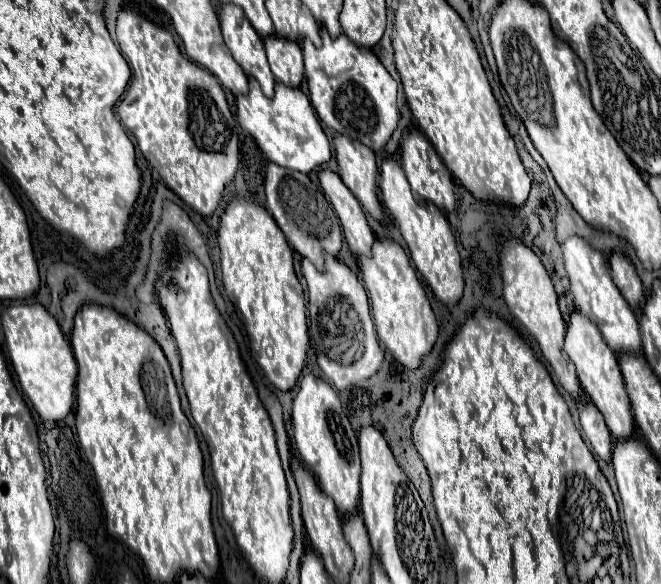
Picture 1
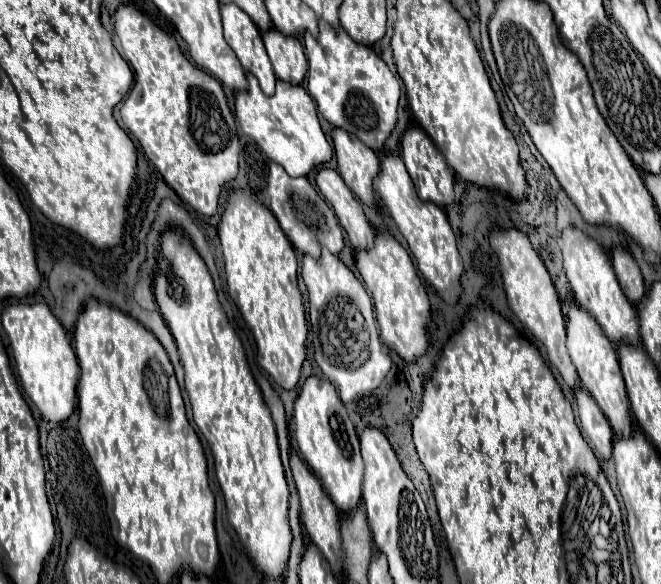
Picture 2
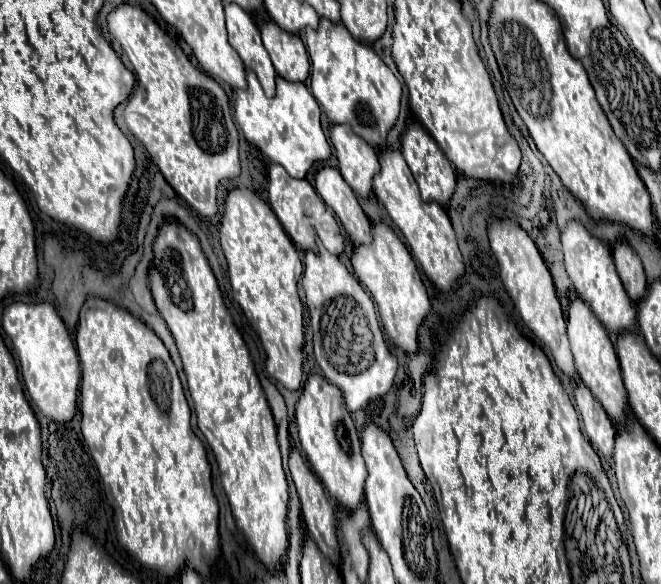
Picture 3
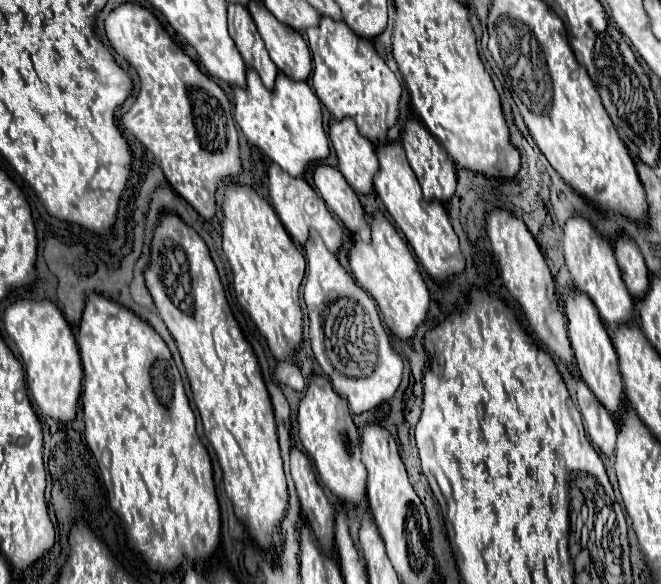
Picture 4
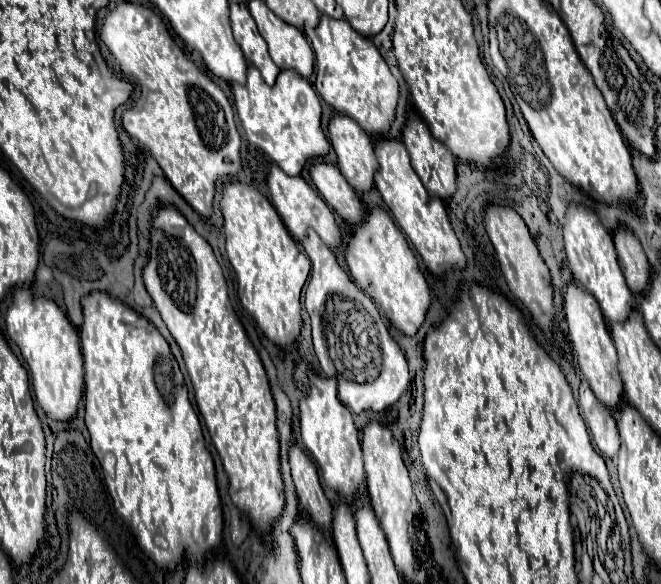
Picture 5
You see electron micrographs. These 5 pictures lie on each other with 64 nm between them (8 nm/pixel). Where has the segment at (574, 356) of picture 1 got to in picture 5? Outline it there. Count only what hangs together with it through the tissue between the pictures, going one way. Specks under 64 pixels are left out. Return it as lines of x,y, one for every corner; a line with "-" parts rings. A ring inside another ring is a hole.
568,286
566,294
564,294
564,314
566,314
568,336
570,336
570,342
572,342
574,358
580,366
580,372
588,380
588,384
590,384
592,392
596,394
596,398
604,406
616,408
620,398
622,398
622,380
620,380
620,374
618,374
616,348
614,348
612,338
610,338
604,316
600,312
600,306
592,298
592,294
588,294
584,288

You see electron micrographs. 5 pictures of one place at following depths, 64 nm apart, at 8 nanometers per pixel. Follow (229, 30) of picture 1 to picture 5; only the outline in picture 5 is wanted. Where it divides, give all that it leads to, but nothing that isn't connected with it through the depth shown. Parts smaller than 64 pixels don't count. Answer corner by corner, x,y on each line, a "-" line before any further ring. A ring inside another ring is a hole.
232,2
230,4
230,22
232,22
232,34
234,34
234,40
240,44
242,52
244,52
244,58
254,64
264,82
268,86
274,84
276,76
278,76
278,66
272,62
270,54
268,54
268,46
264,42
264,38
260,36
256,24
254,24
254,18
250,16
248,12
248,6
244,2

